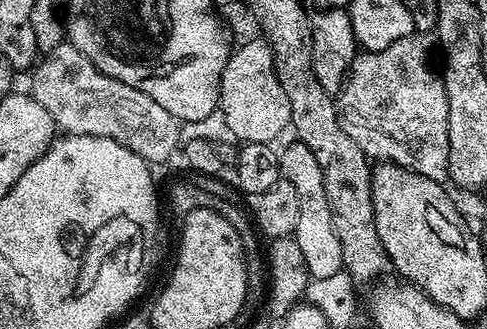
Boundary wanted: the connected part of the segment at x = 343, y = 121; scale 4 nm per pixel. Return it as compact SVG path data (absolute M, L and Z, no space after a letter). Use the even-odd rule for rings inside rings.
M413 33L405 36L401 40L397 40L397 44L389 44L389 48L385 48L381 52L363 52L356 57L355 63L351 65L351 72L347 76L346 82L339 89L335 98L335 109L339 112L339 123L341 128L350 138L356 142L360 148L367 153L368 159L375 160L390 148L391 142L395 145L395 155L393 155L396 163L402 164L412 170L421 172L421 176L429 176L429 180L437 180L441 183L448 181L447 173L449 172L449 100L445 92L445 84L443 83L443 75L437 69L437 58L431 55L431 46L433 50L433 38L431 34Z

